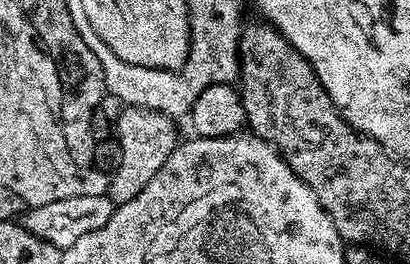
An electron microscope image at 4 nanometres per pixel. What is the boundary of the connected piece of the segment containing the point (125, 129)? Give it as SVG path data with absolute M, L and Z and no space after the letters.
M129 106L121 109L121 114L114 118L114 137L122 148L122 164L111 171L108 179L108 198L116 206L126 204L126 200L134 200L150 180L154 180L158 168L166 164L170 152L178 145L176 138L177 123L166 114L157 110L149 110L141 106Z

